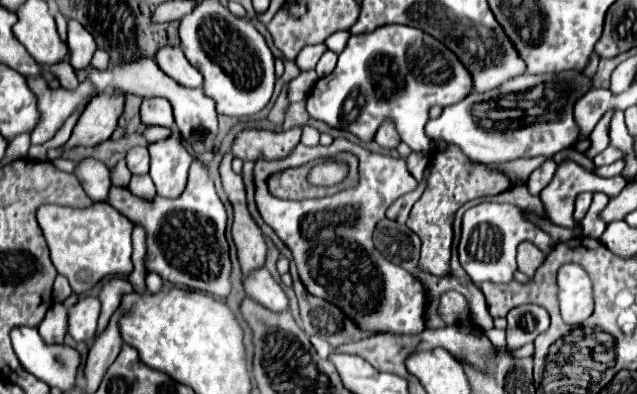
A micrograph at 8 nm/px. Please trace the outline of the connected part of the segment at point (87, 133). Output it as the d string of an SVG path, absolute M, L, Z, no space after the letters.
M102 93L100 97L92 99L92 103L80 115L68 143L62 145L60 149L48 149L48 153L46 153L48 161L60 159L64 151L68 151L76 145L94 147L94 145L110 139L110 135L114 133L114 129L118 125L122 107L124 107L124 97Z

